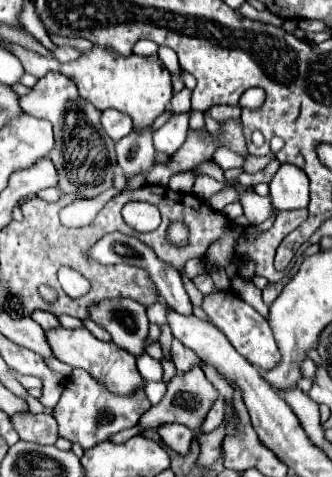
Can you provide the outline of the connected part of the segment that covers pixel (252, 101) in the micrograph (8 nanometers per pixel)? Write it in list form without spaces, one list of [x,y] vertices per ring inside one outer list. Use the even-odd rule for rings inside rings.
[[[248,89],[240,97],[240,107],[260,107],[264,103],[264,89]]]

